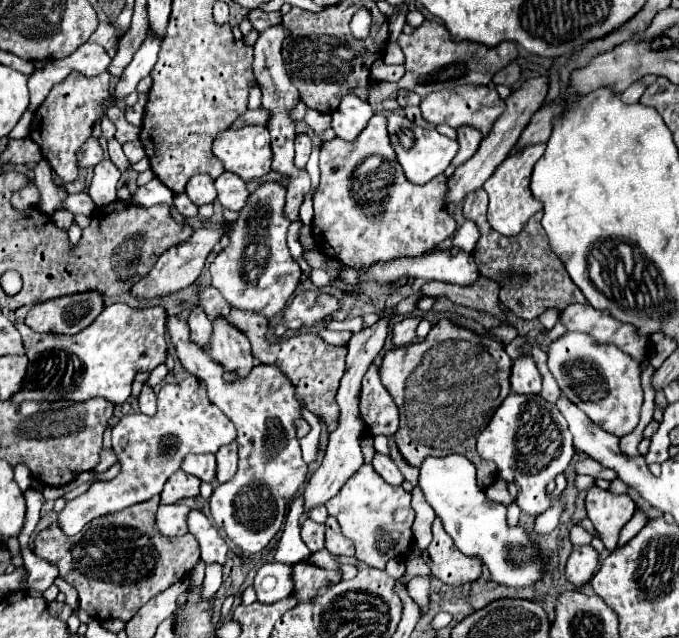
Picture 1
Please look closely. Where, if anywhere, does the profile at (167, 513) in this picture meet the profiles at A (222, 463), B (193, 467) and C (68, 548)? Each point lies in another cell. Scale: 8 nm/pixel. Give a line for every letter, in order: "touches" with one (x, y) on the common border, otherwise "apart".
A: apart
B: apart
C: touches (161, 532)

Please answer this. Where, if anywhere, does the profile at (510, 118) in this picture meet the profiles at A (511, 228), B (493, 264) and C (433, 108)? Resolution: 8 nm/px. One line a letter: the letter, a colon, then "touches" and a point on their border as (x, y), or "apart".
A: touches (495, 169)
B: touches (470, 192)
C: touches (495, 120)

